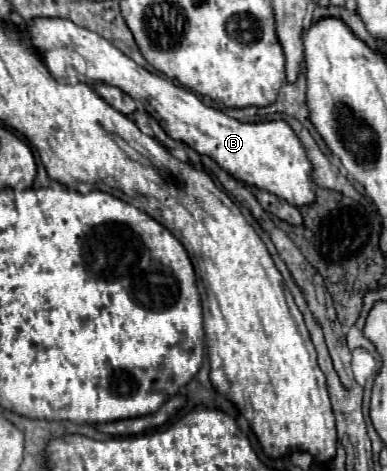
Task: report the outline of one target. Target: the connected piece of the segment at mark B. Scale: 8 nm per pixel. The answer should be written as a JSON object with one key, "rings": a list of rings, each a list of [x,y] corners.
{"rings":[[[33,19],[23,27],[33,41],[33,47],[45,59],[51,75],[59,83],[89,83],[113,85],[141,103],[151,117],[155,117],[163,131],[177,141],[187,143],[201,155],[209,155],[223,171],[237,181],[265,189],[293,205],[311,205],[315,201],[311,163],[295,131],[285,121],[269,123],[241,123],[219,109],[203,105],[197,95],[177,87],[173,81],[149,73],[133,59],[123,55],[113,43],[101,35],[75,25],[69,19]]]}

